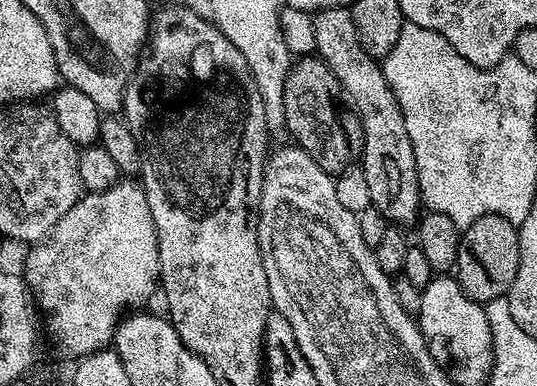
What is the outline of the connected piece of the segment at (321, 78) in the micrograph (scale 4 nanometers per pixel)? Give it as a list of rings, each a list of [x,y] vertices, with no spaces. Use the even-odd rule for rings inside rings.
[[[300,56],[289,65],[284,89],[284,125],[292,133],[295,145],[301,146],[326,173],[339,176],[353,169],[364,153],[364,133],[358,116],[344,97],[334,72],[319,56]]]

